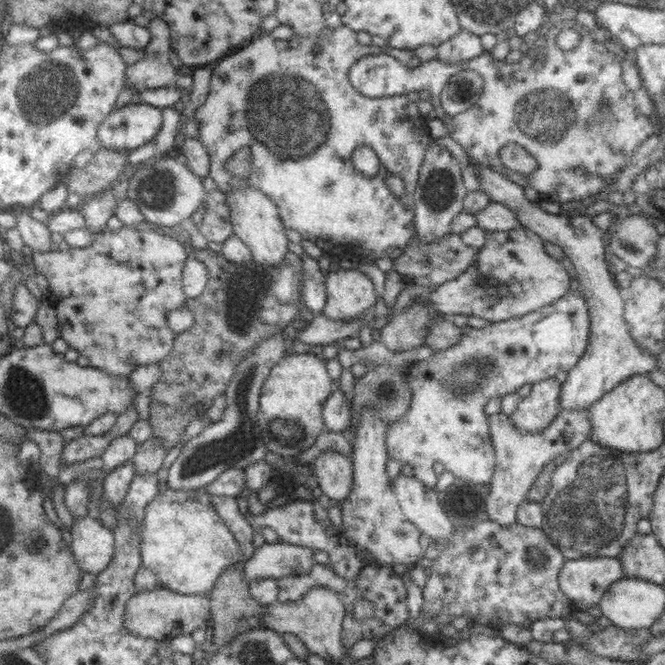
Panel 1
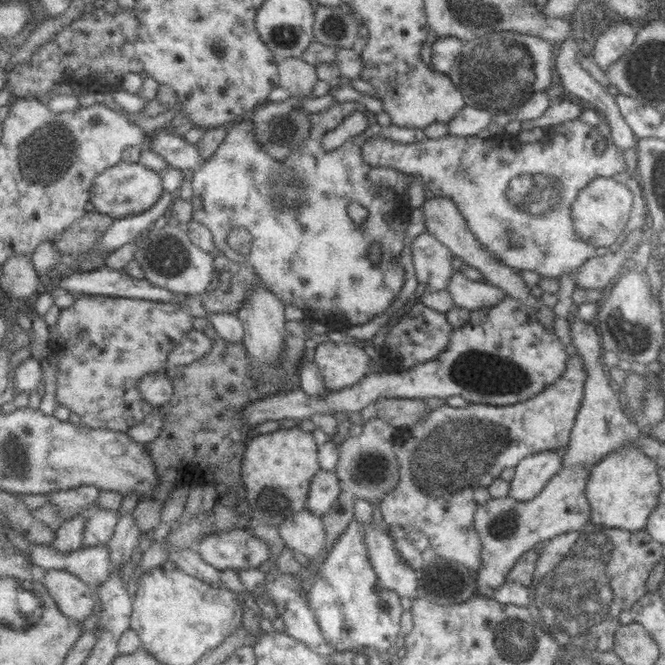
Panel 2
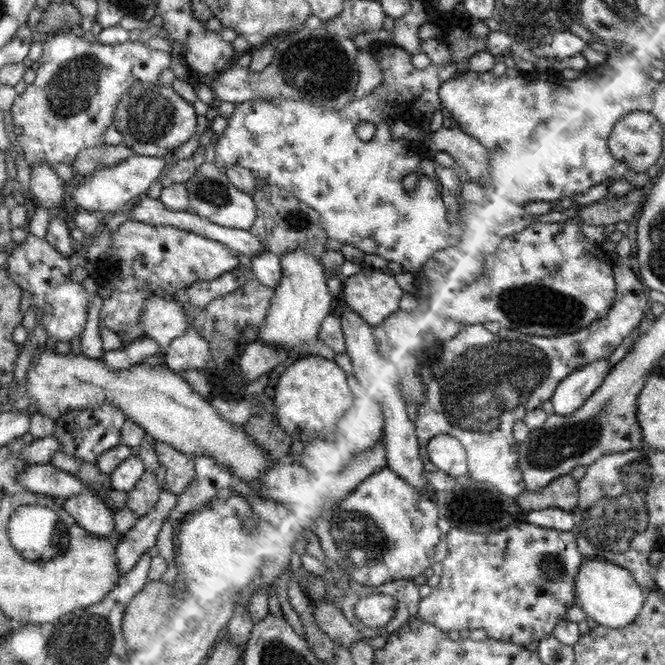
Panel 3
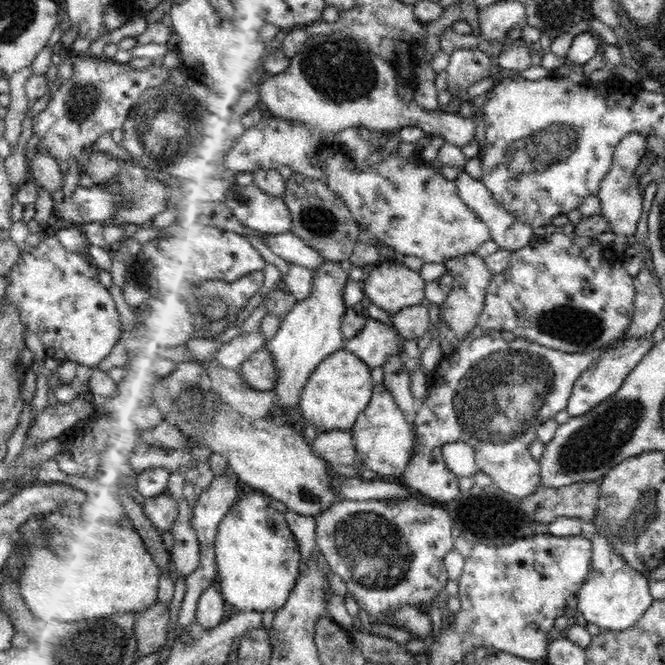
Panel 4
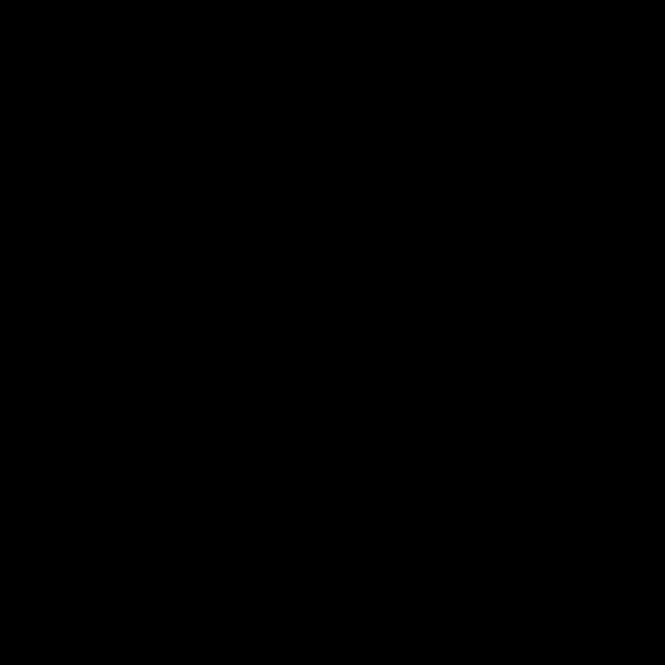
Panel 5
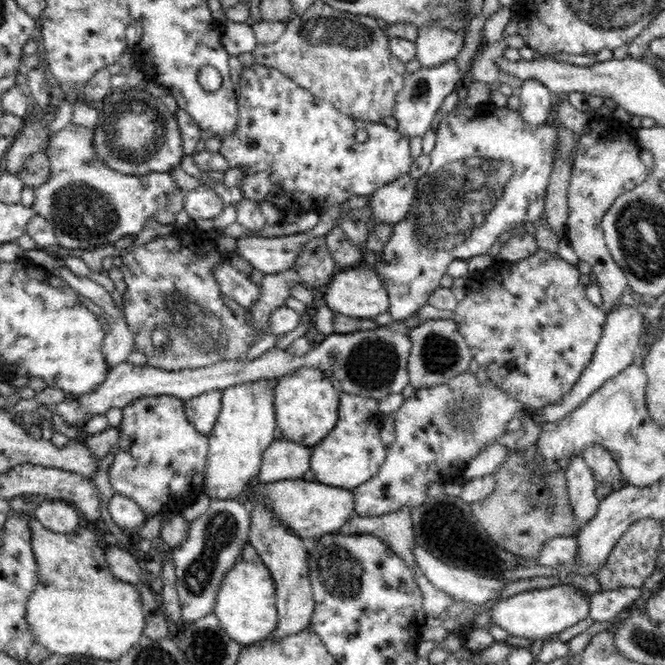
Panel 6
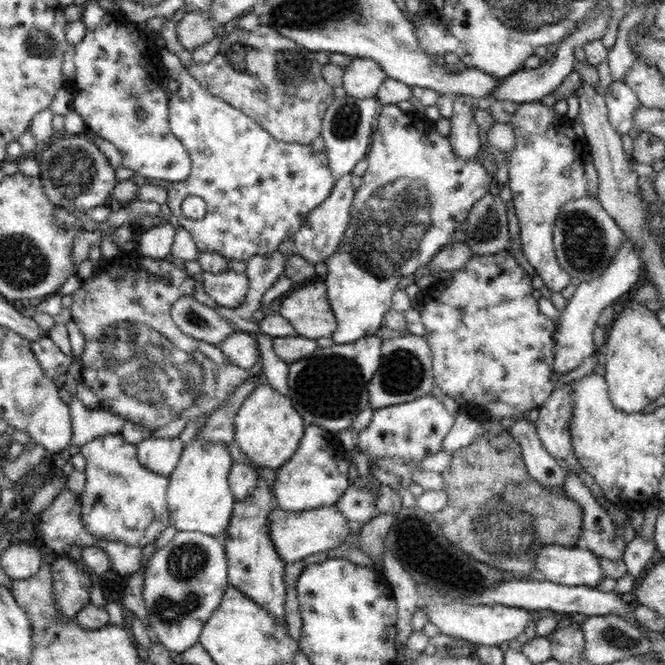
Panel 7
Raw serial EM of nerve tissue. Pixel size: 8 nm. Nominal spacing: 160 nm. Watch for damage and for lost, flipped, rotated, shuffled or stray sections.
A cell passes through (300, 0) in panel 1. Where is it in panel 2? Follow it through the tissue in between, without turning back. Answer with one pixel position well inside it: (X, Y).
(298, 77)

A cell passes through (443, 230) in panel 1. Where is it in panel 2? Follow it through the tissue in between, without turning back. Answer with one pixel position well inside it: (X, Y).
(431, 261)

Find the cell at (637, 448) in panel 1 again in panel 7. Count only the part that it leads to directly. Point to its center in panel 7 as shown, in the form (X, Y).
(640, 355)

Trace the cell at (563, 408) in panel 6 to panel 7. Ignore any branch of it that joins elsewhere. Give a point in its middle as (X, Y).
(573, 340)

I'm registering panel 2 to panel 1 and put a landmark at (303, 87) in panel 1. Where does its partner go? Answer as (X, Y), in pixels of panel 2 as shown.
(303, 161)

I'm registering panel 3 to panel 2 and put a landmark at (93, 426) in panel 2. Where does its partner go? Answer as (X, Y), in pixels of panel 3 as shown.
(123, 357)

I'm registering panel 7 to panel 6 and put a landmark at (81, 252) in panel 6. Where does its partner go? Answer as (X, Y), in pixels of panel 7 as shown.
(28, 301)

